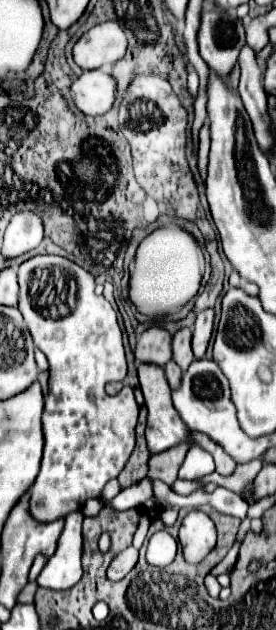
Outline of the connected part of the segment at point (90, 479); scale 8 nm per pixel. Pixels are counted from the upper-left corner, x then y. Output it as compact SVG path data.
M64 257L58 258L58 260L48 258L48 262L50 262L50 268L57 266L57 268L74 270L72 274L74 274L76 286L78 286L78 296L76 296L78 300L76 300L76 310L72 310L72 314L68 314L60 320L44 318L34 310L34 306L30 302L28 284L24 284L20 288L20 278L18 278L18 308L28 324L34 344L46 354L46 358L50 362L48 396L46 396L44 418L42 418L44 440L46 440L44 458L42 458L42 470L30 490L30 510L32 510L34 518L38 518L42 522L52 522L60 516L74 512L74 510L82 510L84 502L88 498L100 498L104 484L122 472L122 468L126 466L126 462L134 450L134 444L136 444L134 428L136 428L136 420L138 420L138 404L136 404L132 392L130 392L130 396L124 394L128 390L122 390L118 396L108 396L104 390L104 386L108 382L120 382L126 376L126 354L124 354L124 346L122 346L122 330L118 326L118 318L116 318L114 308L110 306L110 302L104 296L98 296L94 292L96 284L94 284L94 276L90 272L86 272L84 268L80 268L78 264L74 264Z

